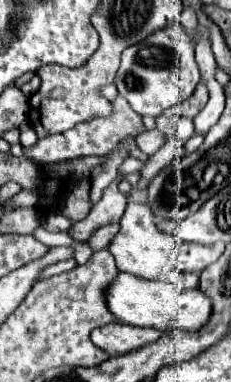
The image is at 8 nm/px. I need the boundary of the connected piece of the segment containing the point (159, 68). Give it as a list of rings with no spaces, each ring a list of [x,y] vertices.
[[[172,23],[170,27],[146,37],[142,43],[130,45],[122,51],[122,65],[116,73],[114,83],[118,87],[118,93],[138,115],[158,117],[162,111],[192,97],[198,81],[200,73],[194,61],[194,45],[190,43],[182,25]]]

